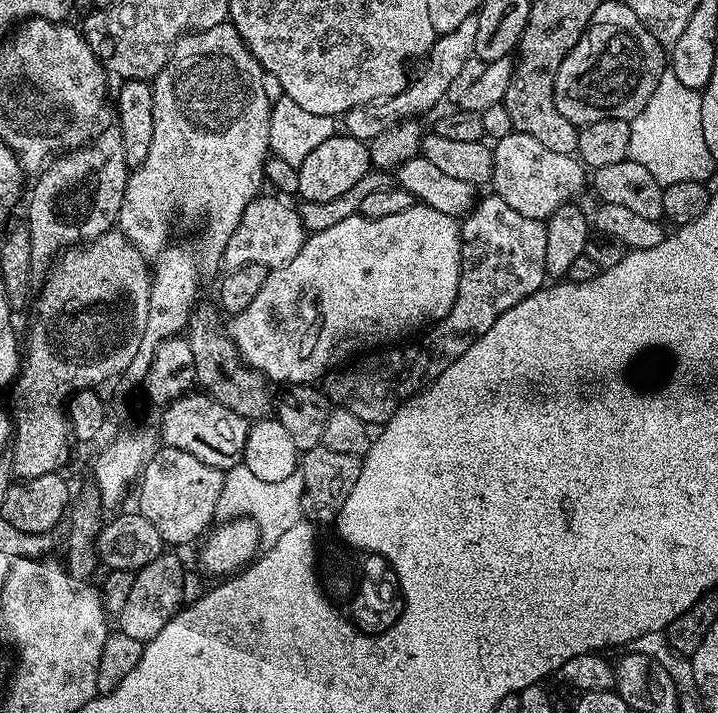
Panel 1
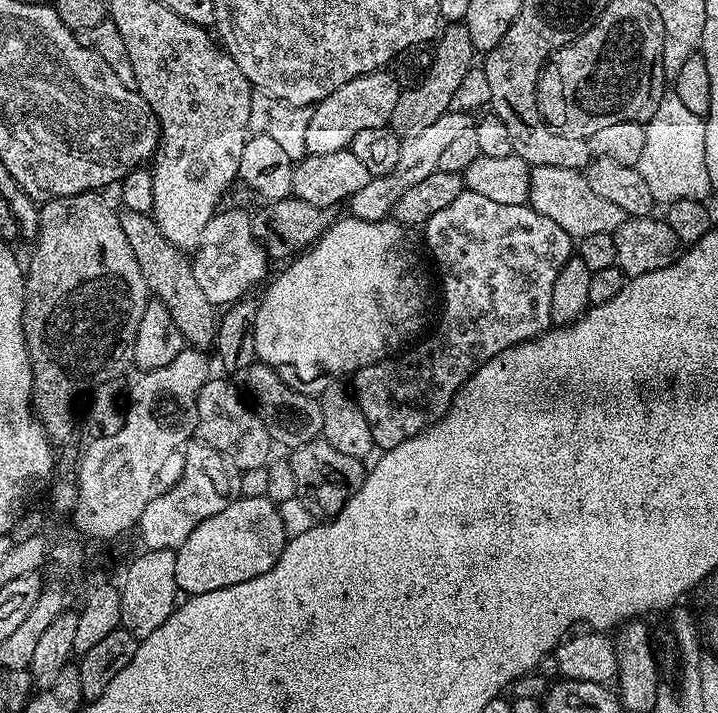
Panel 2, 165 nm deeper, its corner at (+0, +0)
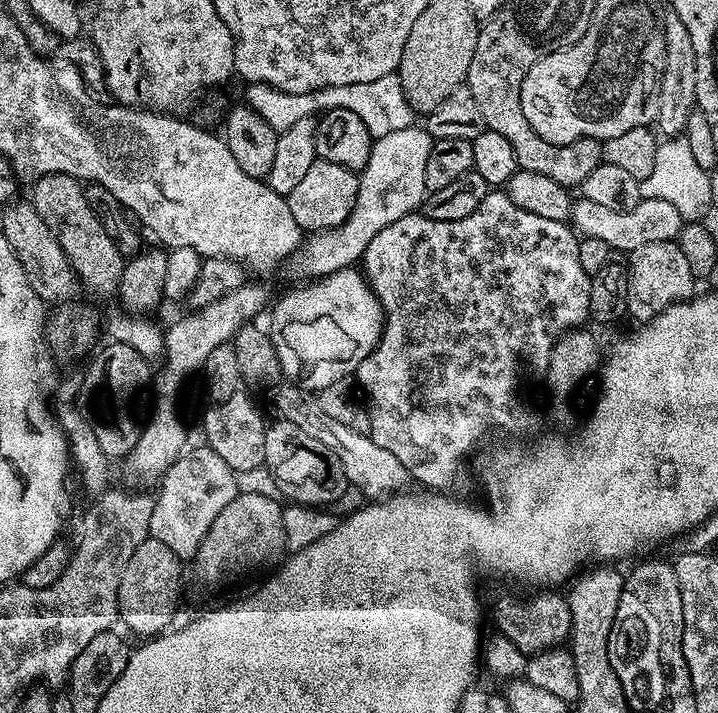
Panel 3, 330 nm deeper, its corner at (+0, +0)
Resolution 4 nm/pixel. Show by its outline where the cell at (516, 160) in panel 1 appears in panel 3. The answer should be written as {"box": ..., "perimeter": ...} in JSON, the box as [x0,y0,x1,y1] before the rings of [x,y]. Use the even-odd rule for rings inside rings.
{"box":[571,198,686,254],"perimeter":[[[583,198],[577,199],[572,205],[571,227],[581,237],[602,238],[606,246],[610,246],[617,253],[630,254],[638,250],[638,246],[647,246],[650,242],[666,242],[676,240],[679,237],[680,229],[686,221],[670,206],[670,202],[661,200],[645,200],[638,202],[634,210],[610,210]]]}

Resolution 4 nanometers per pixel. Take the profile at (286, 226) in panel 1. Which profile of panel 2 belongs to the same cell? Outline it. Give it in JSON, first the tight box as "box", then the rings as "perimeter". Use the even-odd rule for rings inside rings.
{"box":[191,211,270,306],"perimeter":[[[217,211],[213,216],[206,226],[204,237],[200,239],[200,247],[195,249],[194,255],[191,257],[194,278],[198,281],[202,294],[206,294],[206,298],[210,298],[210,302],[214,306],[234,304],[237,300],[245,297],[249,293],[247,291],[267,274],[268,264],[270,264],[268,253],[262,250],[262,245],[253,232],[253,217],[231,216],[230,213],[224,211]]]}

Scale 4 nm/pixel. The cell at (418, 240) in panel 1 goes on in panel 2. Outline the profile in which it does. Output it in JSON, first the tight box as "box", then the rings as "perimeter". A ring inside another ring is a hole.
{"box":[254,218,428,397],"perimeter":[[[340,218],[332,223],[315,244],[288,264],[289,268],[269,286],[264,297],[259,297],[258,300],[256,329],[254,330],[256,360],[277,370],[288,368],[287,383],[300,392],[305,392],[307,396],[319,397],[320,392],[326,390],[326,386],[335,384],[344,378],[340,376],[346,375],[345,377],[347,377],[349,374],[355,374],[358,369],[377,364],[379,360],[385,359],[389,354],[399,353],[409,343],[407,340],[423,326],[424,311],[428,308],[428,288],[424,285],[424,272],[420,269],[420,256],[416,253],[416,244],[412,241],[411,234],[408,233],[411,231],[406,230],[405,225],[398,224],[391,218],[382,220],[347,219]]]}

